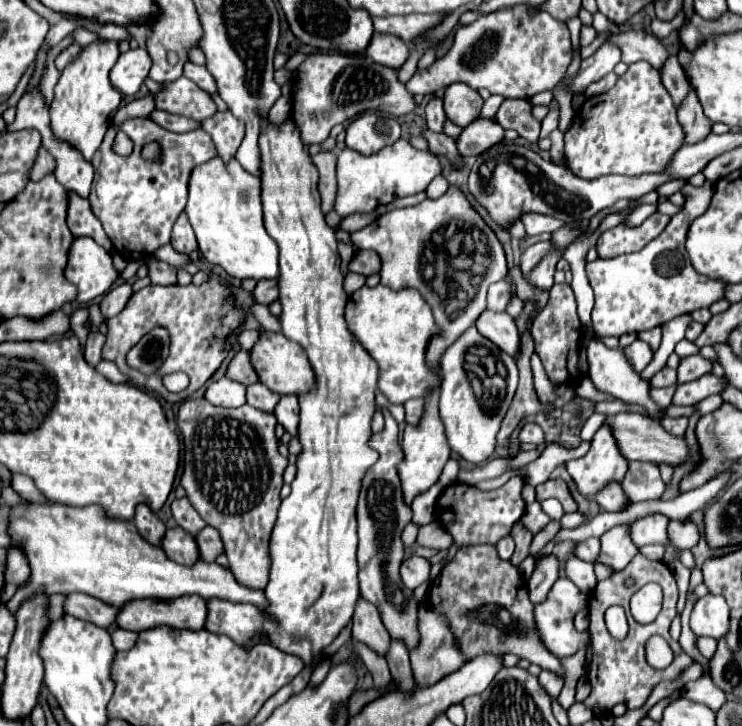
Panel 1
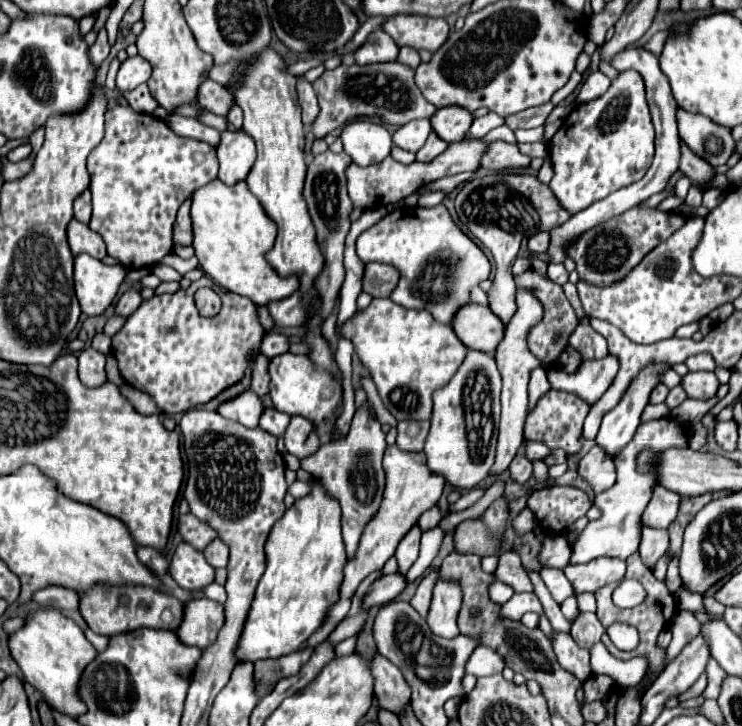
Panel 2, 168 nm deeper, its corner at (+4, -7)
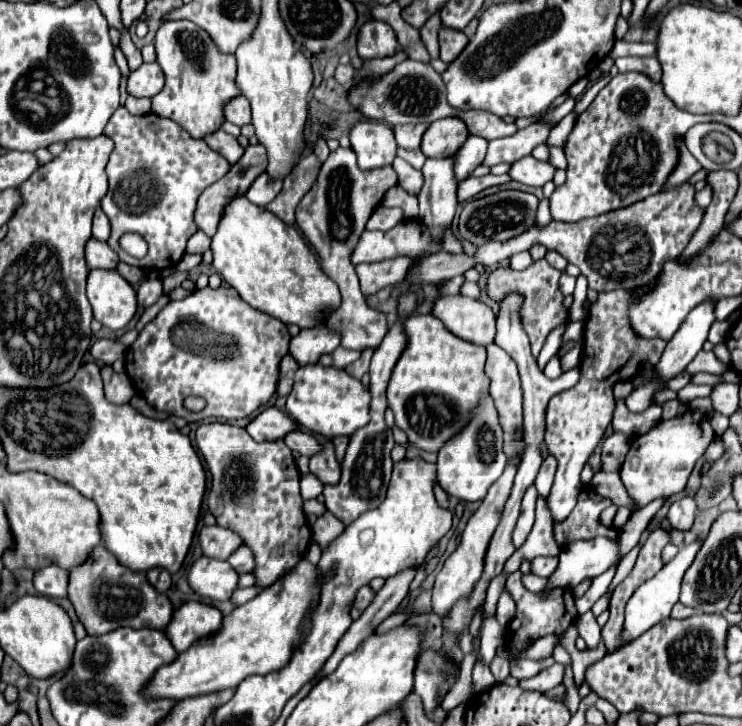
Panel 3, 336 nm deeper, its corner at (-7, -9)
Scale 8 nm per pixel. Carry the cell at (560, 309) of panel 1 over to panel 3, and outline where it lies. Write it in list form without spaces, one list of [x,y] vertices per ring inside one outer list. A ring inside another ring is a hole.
[[[544,258],[534,262],[532,266],[528,266],[522,272],[516,272],[512,268],[498,268],[488,276],[488,294],[490,298],[494,298],[496,302],[500,302],[500,296],[508,294],[508,292],[520,292],[524,296],[524,306],[522,306],[522,318],[524,318],[524,328],[530,336],[530,344],[532,344],[532,354],[538,356],[548,334],[570,322],[570,308],[564,306],[564,294],[558,288],[558,280],[560,280],[560,270],[552,268]]]

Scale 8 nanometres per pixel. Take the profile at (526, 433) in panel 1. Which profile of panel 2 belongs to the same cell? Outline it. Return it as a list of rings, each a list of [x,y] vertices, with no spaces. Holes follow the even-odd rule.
[[[527,442],[527,458],[529,458],[531,462],[535,462],[535,460],[545,460],[549,454],[551,454],[551,452],[549,452],[549,448],[547,448],[545,444],[541,444],[541,442]]]

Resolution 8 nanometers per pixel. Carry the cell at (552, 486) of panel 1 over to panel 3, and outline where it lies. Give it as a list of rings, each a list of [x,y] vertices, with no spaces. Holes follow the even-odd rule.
[[[584,488],[578,496],[576,508],[568,518],[554,524],[554,538],[560,546],[570,544],[574,540],[588,540],[588,536],[616,536],[614,528],[606,528],[600,524],[600,512],[608,508],[612,502],[608,498],[598,496],[592,488]]]

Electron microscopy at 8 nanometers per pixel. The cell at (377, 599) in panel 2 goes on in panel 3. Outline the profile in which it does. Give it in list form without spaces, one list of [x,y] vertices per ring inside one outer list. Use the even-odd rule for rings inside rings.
[[[362,586],[362,588],[358,590],[358,594],[356,594],[356,602],[354,602],[352,610],[350,610],[352,618],[360,618],[362,612],[372,604],[374,596],[376,596],[376,590],[372,590],[370,586]]]

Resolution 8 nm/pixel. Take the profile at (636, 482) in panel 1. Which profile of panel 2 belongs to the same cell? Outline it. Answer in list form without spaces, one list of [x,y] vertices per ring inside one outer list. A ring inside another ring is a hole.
[[[657,486],[649,506],[643,512],[643,524],[649,528],[669,528],[669,524],[677,518],[681,496],[675,492]]]

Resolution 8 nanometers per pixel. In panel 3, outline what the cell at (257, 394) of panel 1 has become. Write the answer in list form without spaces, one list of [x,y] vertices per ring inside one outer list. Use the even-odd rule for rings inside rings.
[[[300,428],[288,432],[288,434],[284,436],[284,442],[286,442],[286,446],[288,446],[290,450],[300,452],[302,456],[312,456],[312,454],[316,454],[316,452],[320,450],[318,438],[316,438],[314,434],[310,434],[310,432],[300,430]]]

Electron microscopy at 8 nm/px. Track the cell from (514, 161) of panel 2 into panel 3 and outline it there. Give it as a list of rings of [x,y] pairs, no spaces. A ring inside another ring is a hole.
[[[526,156],[526,158],[516,160],[510,166],[510,172],[508,174],[510,174],[512,180],[518,180],[522,184],[544,186],[548,180],[554,178],[554,166],[550,162],[536,160],[534,156]]]

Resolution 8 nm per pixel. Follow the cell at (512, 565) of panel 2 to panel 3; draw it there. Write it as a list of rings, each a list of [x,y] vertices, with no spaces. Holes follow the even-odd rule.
[[[514,572],[506,580],[506,588],[510,590],[512,598],[516,600],[516,616],[508,626],[508,644],[512,648],[524,648],[532,640],[546,636],[546,634],[562,634],[570,622],[576,618],[576,606],[574,606],[574,594],[572,590],[552,590],[552,592],[530,592],[522,584],[522,572]]]

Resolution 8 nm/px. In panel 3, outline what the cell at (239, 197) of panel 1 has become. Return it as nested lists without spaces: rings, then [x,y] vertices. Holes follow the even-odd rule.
[[[236,196],[224,206],[218,232],[212,238],[214,252],[214,270],[248,302],[250,306],[264,310],[266,314],[282,320],[284,324],[298,324],[300,328],[318,326],[330,308],[340,304],[340,292],[336,282],[332,282],[320,268],[318,258],[308,248],[296,226],[282,222],[276,214],[268,212],[262,206],[248,202],[246,196]]]

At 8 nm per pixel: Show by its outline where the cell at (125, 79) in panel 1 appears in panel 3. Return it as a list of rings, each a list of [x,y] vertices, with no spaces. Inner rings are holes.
[[[156,62],[142,64],[128,76],[128,94],[136,98],[152,98],[164,86],[164,74]]]

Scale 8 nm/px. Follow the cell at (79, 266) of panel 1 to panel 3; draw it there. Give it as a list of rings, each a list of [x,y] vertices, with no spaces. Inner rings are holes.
[[[90,270],[88,300],[94,318],[110,330],[124,328],[136,314],[136,292],[116,270]]]

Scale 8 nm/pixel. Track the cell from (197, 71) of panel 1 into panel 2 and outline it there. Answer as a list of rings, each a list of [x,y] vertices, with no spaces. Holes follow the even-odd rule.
[[[205,80],[199,88],[197,104],[217,116],[227,116],[229,108],[235,104],[235,100],[233,100],[233,94],[227,88],[223,88],[221,84],[217,84],[213,80]]]

